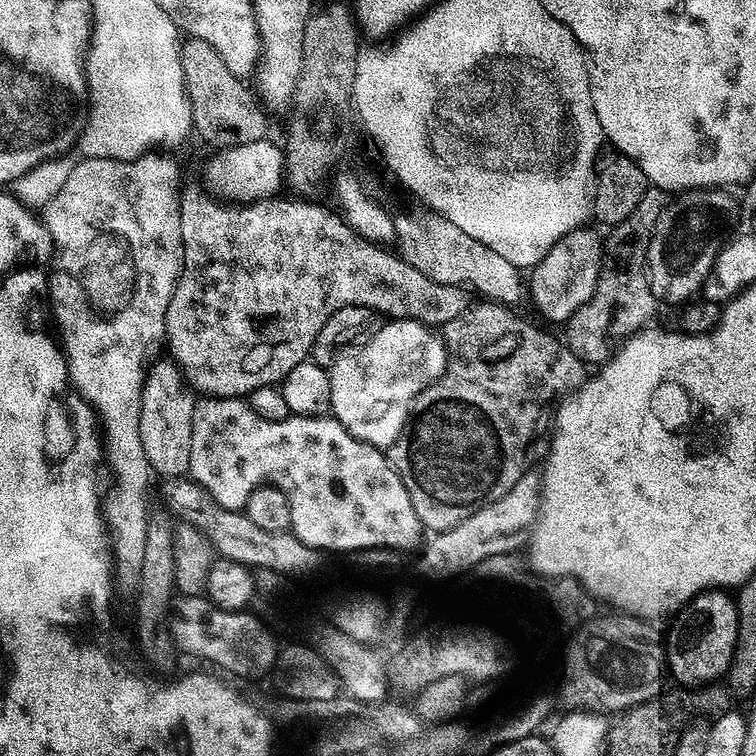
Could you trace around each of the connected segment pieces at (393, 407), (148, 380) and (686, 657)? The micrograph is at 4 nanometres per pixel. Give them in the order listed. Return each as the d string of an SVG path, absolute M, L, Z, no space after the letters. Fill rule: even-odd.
M389 319L387 322L381 323L378 334L374 334L374 338L367 340L362 347L355 349L355 351L345 351L332 363L331 369L328 373L328 377L330 378L330 402L332 403L331 415L356 440L364 440L370 446L386 450L398 439L398 437L400 437L400 431L403 430L404 423L406 423L409 418L410 409L413 407L416 397L420 395L422 390L426 390L430 387L430 385L432 385L432 383L444 373L444 368L447 365L448 348L444 345L443 335L441 335L439 331L433 330L429 325L422 324L418 320Z
M174 359L155 360L147 365L144 373L138 434L142 434L142 450L146 450L149 469L163 478L180 478L190 466L190 438L197 397Z
M724 590L699 592L689 604L685 604L675 613L672 622L668 636L666 632L666 668L671 679L673 676L680 686L703 686L719 681L727 673L738 638L738 610L735 599Z

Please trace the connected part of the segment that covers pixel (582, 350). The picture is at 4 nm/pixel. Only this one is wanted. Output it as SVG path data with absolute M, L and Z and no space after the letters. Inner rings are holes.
M649 186L642 194L642 202L634 206L634 214L615 225L604 240L604 260L600 264L598 286L586 302L566 322L568 349L588 366L599 366L609 360L618 342L636 335L649 323L656 312L658 301L648 281L648 247L660 216L670 203L669 193L663 188Z

